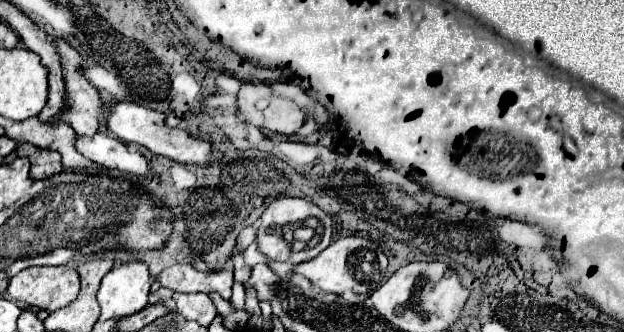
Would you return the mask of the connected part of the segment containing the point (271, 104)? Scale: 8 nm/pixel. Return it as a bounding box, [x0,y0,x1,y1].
[237,83,305,135]

